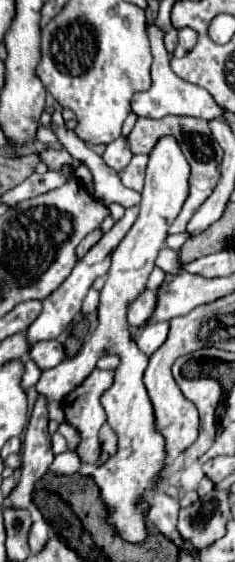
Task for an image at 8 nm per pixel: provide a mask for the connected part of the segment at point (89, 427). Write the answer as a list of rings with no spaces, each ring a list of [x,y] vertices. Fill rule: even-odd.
[[[93,369],[91,375],[61,401],[65,421],[79,431],[81,441],[77,445],[77,455],[85,463],[99,459],[99,429],[107,421],[105,411],[99,403],[99,395],[105,391],[105,387],[111,385],[111,375],[111,371]]]

